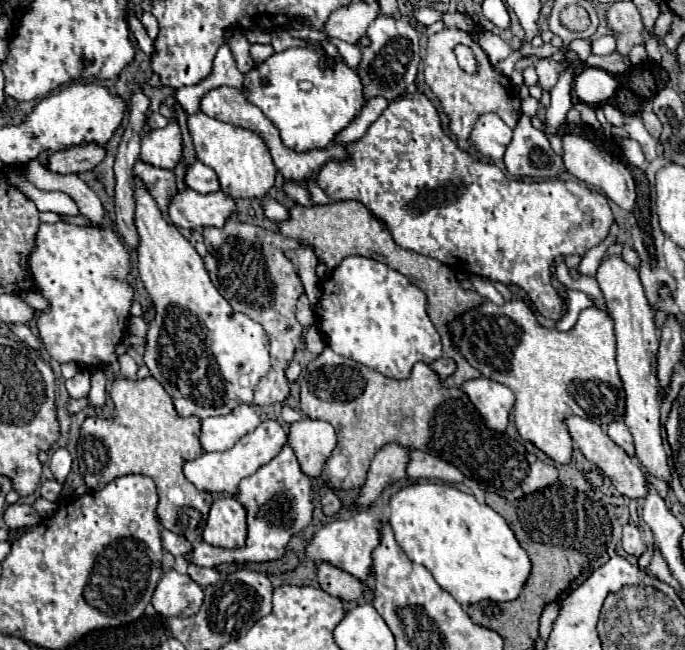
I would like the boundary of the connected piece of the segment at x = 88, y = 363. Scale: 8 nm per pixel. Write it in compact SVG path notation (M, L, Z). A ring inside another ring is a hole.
M40 224L34 250L28 256L34 290L48 300L48 310L36 316L38 338L50 358L76 362L80 368L106 368L118 360L116 346L128 334L134 290L128 282L130 254L112 228L76 228L72 224Z

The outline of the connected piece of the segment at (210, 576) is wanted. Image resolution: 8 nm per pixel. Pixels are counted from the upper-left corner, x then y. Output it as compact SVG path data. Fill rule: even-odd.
M188 564L188 576L202 588L206 588L210 584L216 584L216 580L220 578L216 568L196 568L194 564Z

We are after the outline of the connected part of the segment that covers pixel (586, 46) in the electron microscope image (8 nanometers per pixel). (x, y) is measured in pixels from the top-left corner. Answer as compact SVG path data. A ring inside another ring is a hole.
M574 40L568 48L578 54L581 62L585 62L586 58L590 56L590 42L588 40Z

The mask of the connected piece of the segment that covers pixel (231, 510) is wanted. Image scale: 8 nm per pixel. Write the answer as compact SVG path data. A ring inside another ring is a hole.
M216 498L212 502L206 528L202 532L204 542L216 548L244 548L248 536L246 508L232 498Z

